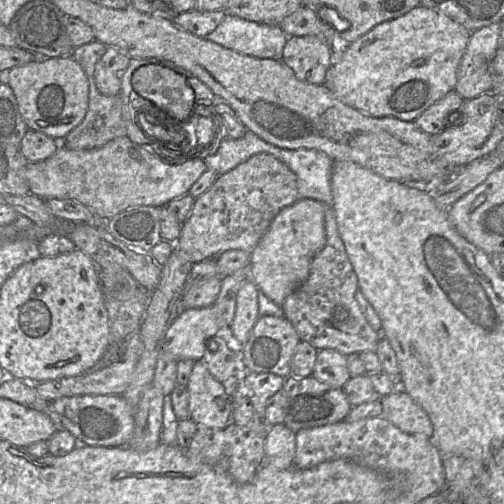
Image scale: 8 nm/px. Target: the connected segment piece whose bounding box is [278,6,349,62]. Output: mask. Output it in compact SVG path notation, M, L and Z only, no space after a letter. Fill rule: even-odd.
M302 6L284 18L278 26L289 37L305 35L320 37L329 46L334 62L342 56L349 43L333 26L319 18L317 9L311 6Z

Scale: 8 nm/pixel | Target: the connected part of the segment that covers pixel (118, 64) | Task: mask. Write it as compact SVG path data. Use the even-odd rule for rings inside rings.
M108 47L102 58L96 63L94 70L95 83L98 90L106 96L120 94L123 75L131 58L116 47Z

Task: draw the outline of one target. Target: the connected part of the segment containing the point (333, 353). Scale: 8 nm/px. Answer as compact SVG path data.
M333 349L318 350L312 376L333 388L342 389L351 377L347 356Z

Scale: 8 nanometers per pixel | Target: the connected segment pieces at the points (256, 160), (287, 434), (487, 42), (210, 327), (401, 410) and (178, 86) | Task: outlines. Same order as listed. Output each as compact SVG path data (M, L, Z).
M255 154L219 175L211 188L195 199L174 245L193 264L231 249L251 253L278 213L299 199L295 173L271 154Z
M284 424L270 426L264 442L266 462L276 468L294 466L295 433Z
M499 23L471 32L467 48L457 69L454 88L464 100L492 91L489 66L499 47L499 37Z
M212 306L195 309L181 309L167 328L161 351L171 354L176 360L202 361L207 341L223 333L214 315Z
M399 386L392 393L381 397L381 417L405 433L432 438L433 426L427 413Z
M158 64L143 66L133 74L132 86L141 97L153 102L162 111L167 113L168 116L164 116L160 111L155 110L166 121L158 117L157 113L152 113L156 117L154 122L156 122L163 136L166 138L168 133L175 131L174 127L177 127L176 124L185 123L193 115L196 107L195 92L187 82L185 76L178 74L172 69Z

